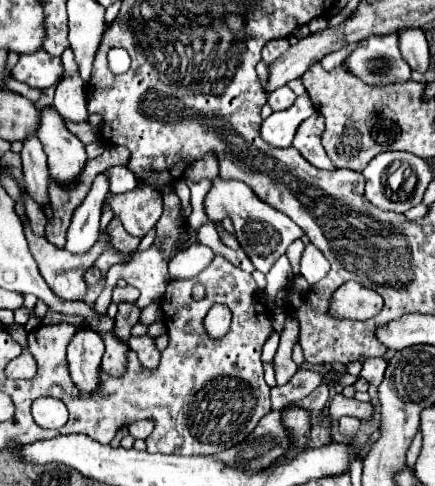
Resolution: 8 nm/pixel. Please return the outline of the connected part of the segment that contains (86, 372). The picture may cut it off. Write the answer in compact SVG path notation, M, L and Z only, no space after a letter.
M80 328L70 340L68 344L70 376L82 392L92 392L98 386L102 354L104 340L92 328Z

